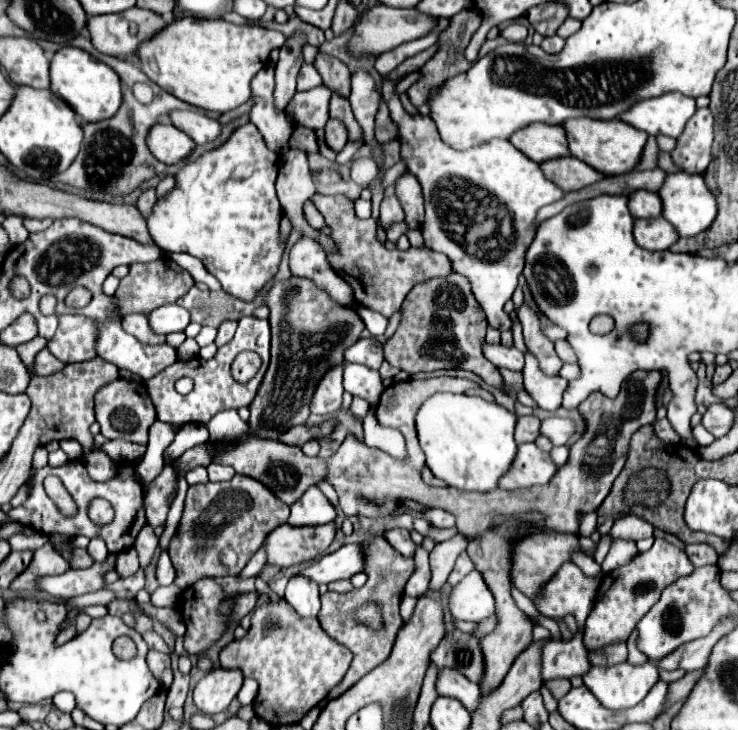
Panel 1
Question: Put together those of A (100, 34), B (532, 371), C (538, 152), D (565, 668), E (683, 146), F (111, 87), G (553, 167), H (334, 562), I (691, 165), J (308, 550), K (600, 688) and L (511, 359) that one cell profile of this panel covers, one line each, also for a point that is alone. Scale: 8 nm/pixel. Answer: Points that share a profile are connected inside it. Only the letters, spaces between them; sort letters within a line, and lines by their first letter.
A
B
C
D
E I
F
G
H
J
K
L

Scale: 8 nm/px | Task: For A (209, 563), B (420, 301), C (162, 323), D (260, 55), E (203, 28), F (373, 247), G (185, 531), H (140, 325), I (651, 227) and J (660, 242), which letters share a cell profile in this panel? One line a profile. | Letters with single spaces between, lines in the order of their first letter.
A G
B
C
D E
F
H
I J

